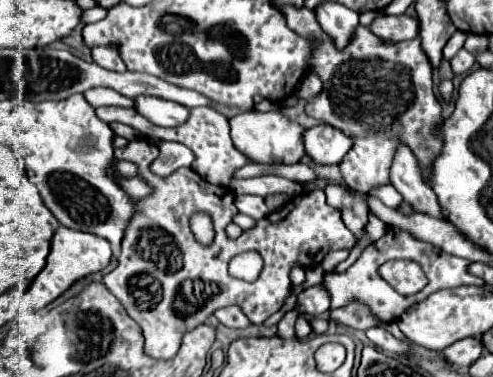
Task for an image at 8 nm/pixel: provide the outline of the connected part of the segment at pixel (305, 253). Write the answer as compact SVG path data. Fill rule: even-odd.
M145 138L131 140L125 148L115 148L115 158L137 164L141 180L145 180L153 192L137 200L137 212L133 214L121 242L119 264L105 274L105 286L141 326L145 354L151 358L173 358L187 332L201 326L215 310L229 304L239 302L239 306L247 310L251 324L262 325L289 296L289 270L293 264L313 266L331 250L351 250L355 246L355 236L343 224L341 210L329 206L321 190L293 196L277 212L271 212L259 220L255 228L245 230L233 240L227 236L225 228L239 212L233 204L235 194L223 186L209 184L191 168L181 168L167 178L153 176L149 164L157 154L157 146L149 144ZM199 210L209 212L213 218L217 236L211 246L197 244L189 230L189 216ZM247 250L257 250L265 262L263 272L255 282L231 278L227 272L229 260Z

